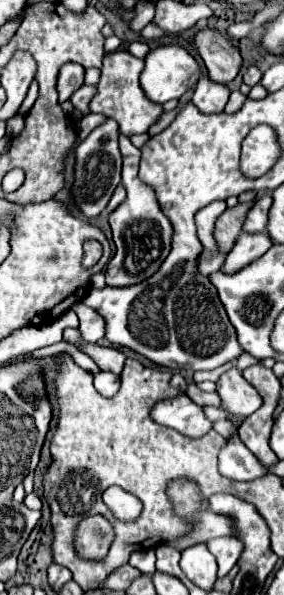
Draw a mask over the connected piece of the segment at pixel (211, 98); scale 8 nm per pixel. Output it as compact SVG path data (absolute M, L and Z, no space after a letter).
M201 77L193 93L193 103L201 113L221 113L227 105L229 95L231 91L225 85L215 83L209 77Z

